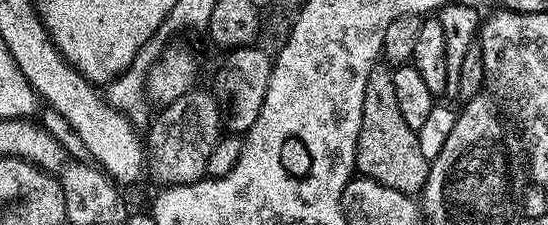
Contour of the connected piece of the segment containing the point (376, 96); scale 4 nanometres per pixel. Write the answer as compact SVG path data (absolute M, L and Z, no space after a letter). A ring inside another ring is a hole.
M377 62L370 70L370 78L366 78L366 98L362 98L362 130L358 130L356 147L359 175L374 182L382 182L382 186L390 186L390 190L415 197L423 193L424 183L428 181L429 163L418 147L416 132L410 130L410 126L406 126L402 119L392 68L387 63Z

